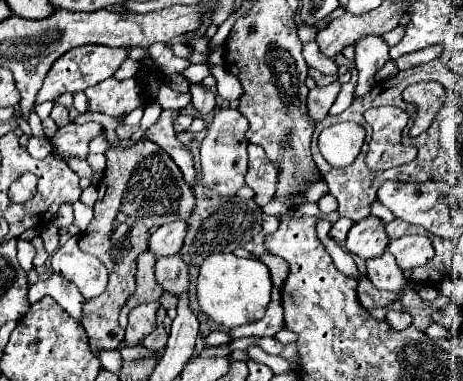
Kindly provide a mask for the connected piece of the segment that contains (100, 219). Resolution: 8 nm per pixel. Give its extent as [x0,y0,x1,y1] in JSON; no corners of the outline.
[80,113,194,357]

